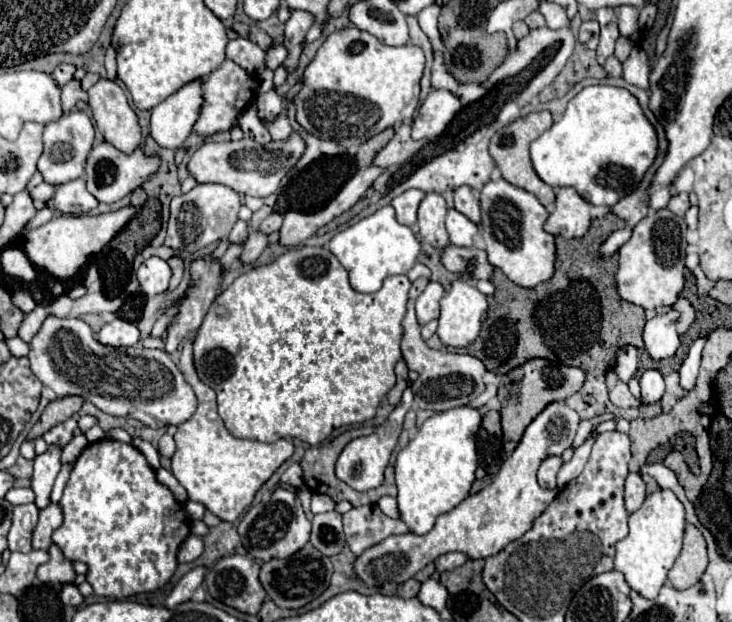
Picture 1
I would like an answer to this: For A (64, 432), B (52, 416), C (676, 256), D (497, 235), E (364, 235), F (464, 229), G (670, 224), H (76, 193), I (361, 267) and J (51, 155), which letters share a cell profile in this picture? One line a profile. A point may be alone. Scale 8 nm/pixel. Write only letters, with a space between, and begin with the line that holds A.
A
B
C G
D
E I
F
H
J

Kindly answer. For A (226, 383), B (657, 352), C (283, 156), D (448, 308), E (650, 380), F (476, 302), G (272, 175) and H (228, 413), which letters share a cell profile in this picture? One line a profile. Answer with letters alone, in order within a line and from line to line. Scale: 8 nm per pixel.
A H
B
C G
D F
E

